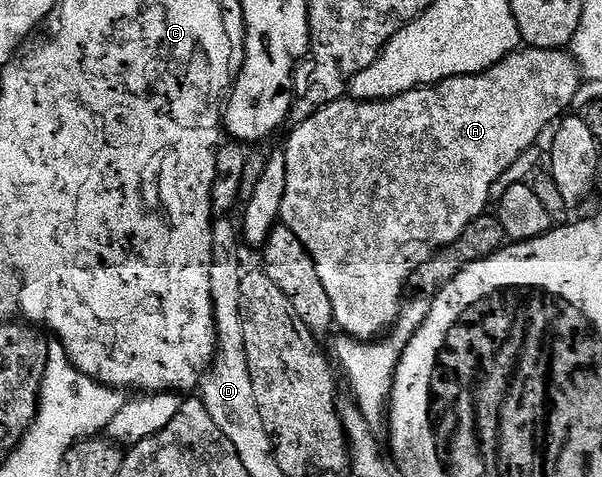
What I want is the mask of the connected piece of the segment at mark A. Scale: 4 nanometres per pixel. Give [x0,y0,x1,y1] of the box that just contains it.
[281,47,584,340]

